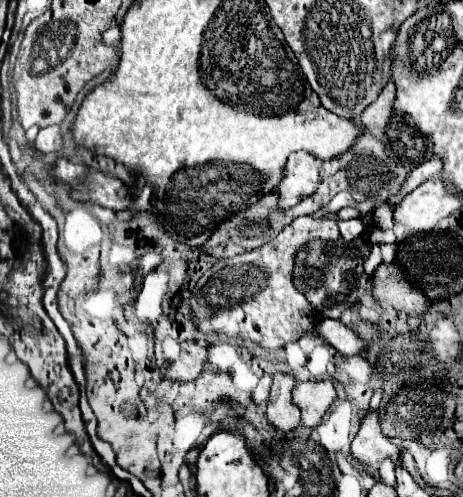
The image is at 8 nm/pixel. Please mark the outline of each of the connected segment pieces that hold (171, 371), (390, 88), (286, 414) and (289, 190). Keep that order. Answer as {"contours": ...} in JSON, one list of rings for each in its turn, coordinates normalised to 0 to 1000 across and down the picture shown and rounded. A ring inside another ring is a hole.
{"contours":[[[[393,688],[393,708],[389,708],[384,724],[367,728],[359,761],[367,761],[367,765],[384,761],[393,769],[423,765],[432,757],[432,748],[441,744],[445,712],[449,712],[449,696],[445,692]]],[[[842,161],[842,165],[829,173],[829,181],[821,185],[816,201],[812,201],[808,209],[799,209],[799,213],[782,225],[782,233],[778,233],[786,258],[799,262],[808,274],[816,274],[829,290],[838,290],[838,278],[842,278],[842,274],[838,274],[838,270],[842,270],[842,266],[838,266],[838,254],[842,254],[847,233],[851,233],[851,221],[847,221],[851,201],[855,201],[855,173],[851,173],[851,165]]],[[[609,748],[592,753],[592,773],[579,801],[579,845],[613,869],[648,853],[648,821],[631,809],[635,777],[639,765],[631,753],[609,753]]],[[[635,306],[622,318],[613,362],[596,378],[605,390],[605,419],[631,419],[657,398],[674,394],[691,374],[691,334],[695,322],[670,306]]]]}

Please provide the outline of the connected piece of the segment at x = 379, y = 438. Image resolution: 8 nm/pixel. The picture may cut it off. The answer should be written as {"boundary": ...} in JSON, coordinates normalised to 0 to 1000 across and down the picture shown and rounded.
{"boundary":[[[795,821],[782,849],[778,849],[778,865],[769,873],[769,881],[760,885],[760,918],[773,922],[790,950],[799,954],[816,954],[816,938],[825,930],[825,922],[847,918],[851,930],[860,930],[864,922],[864,905],[825,877],[821,869],[821,841],[816,841],[816,825]]]}

